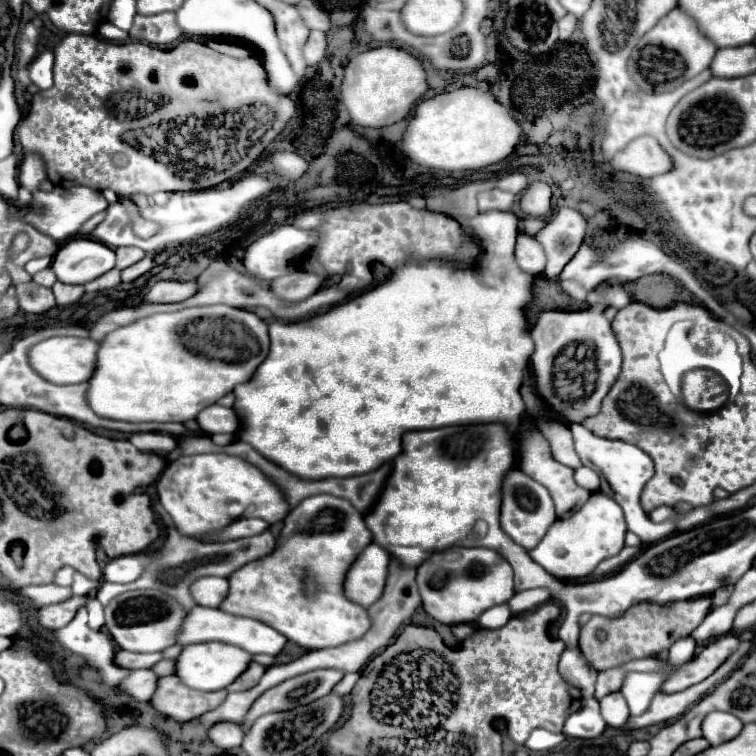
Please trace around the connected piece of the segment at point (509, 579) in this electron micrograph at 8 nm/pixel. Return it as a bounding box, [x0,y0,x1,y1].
[418,548,514,626]

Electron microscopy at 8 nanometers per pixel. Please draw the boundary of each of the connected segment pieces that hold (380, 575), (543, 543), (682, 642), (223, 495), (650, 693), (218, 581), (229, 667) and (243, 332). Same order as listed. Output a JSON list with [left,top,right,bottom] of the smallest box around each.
[[346,542,390,608],[529,492,626,580],[666,636,696,668],[156,454,290,538],[622,672,664,716],[192,576,228,608],[176,642,252,690],[88,306,268,422]]

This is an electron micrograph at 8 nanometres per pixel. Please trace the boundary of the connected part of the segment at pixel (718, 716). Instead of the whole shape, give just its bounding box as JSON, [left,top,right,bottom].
[702,712,744,744]

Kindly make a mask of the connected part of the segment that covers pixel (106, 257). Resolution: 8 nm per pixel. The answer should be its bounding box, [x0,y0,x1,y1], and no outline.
[50,238,116,284]

